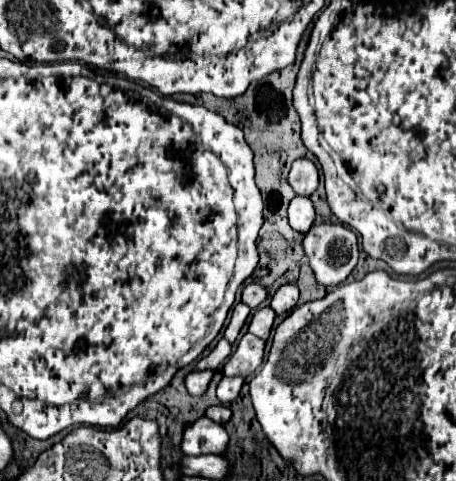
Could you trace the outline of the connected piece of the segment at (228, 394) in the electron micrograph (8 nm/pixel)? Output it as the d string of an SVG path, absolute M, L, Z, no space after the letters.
M223 376L221 382L219 382L219 386L217 386L217 398L219 398L223 404L229 404L231 400L237 398L241 386L243 386L243 378Z

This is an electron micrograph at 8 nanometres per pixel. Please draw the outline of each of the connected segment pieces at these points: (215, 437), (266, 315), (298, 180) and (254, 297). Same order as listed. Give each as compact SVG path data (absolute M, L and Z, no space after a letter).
M199 418L193 424L189 424L183 430L181 438L181 452L183 454L223 454L227 448L227 432L221 424L209 420L209 418Z
M265 306L265 308L259 308L253 318L251 318L251 324L249 324L249 332L259 336L261 340L267 340L269 334L271 334L271 326L273 326L273 320L275 320L275 312Z
M299 158L289 170L289 184L297 196L311 196L319 186L319 174L311 160Z
M247 284L247 286L243 288L241 300L243 300L249 308L257 308L257 306L265 300L265 296L267 296L267 290L265 290L263 286L259 286L259 284Z

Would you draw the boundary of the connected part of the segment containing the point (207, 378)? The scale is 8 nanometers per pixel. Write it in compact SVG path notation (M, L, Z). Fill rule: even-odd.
M193 370L185 376L185 388L189 390L189 394L199 396L207 390L207 384L211 382L213 372L211 370Z

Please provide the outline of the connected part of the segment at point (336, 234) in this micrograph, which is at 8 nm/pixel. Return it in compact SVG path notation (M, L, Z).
M317 224L311 226L311 230L305 234L303 240L303 250L309 258L309 266L317 278L319 284L323 286L337 286L341 284L349 272L355 268L359 250L357 250L357 238L349 228L343 228L341 224Z

